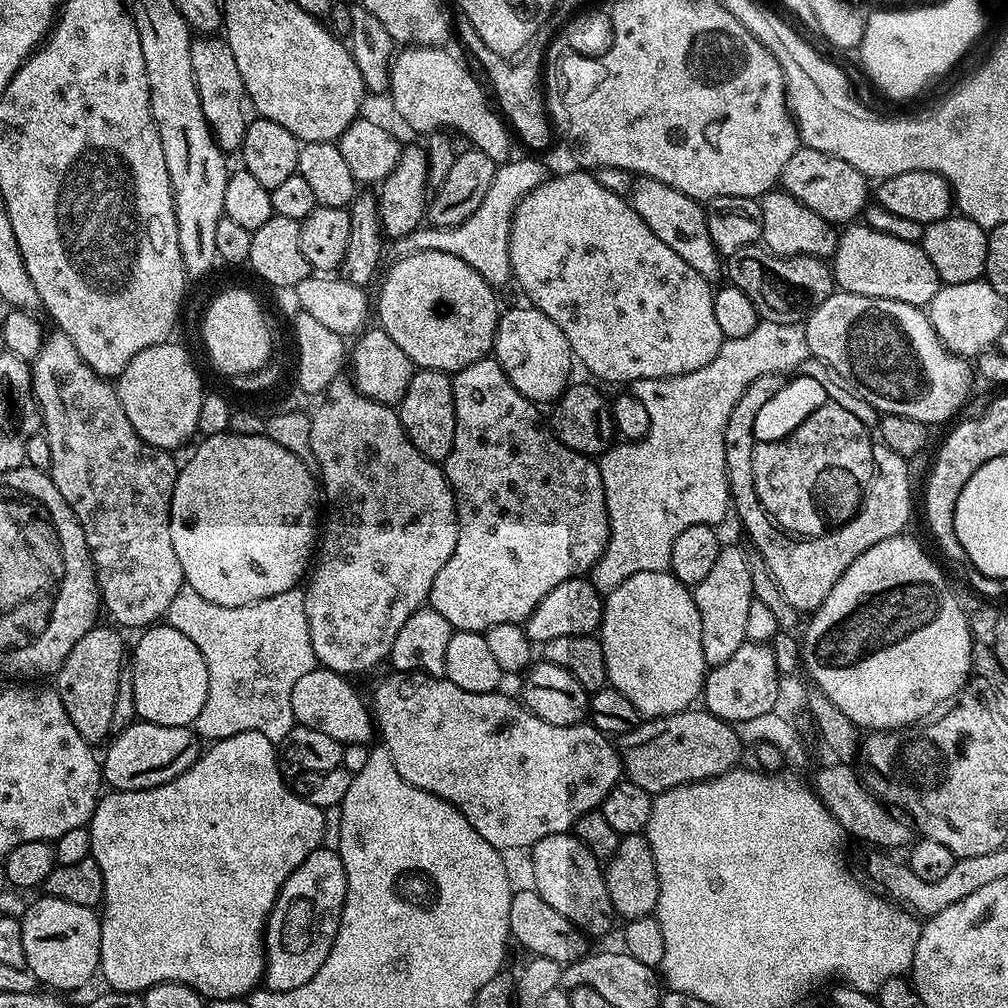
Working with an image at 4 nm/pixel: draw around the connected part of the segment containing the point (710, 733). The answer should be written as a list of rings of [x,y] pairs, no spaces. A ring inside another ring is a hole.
[[[707,710],[696,711],[675,712],[669,716],[653,716],[645,719],[634,730],[622,734],[618,738],[618,751],[623,775],[638,786],[642,786],[642,790],[659,794],[683,784],[693,784],[699,780],[721,776],[737,767],[741,763],[740,755],[743,754],[745,748],[739,731],[728,721],[718,719]]]

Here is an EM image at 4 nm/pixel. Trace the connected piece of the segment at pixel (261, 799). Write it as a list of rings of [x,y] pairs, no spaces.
[[[243,732],[225,740],[209,743],[197,758],[178,778],[162,786],[146,790],[108,790],[100,797],[91,820],[86,827],[92,843],[92,855],[102,870],[104,903],[100,916],[100,967],[99,975],[114,992],[135,992],[143,994],[147,988],[162,982],[179,982],[190,986],[209,1001],[218,998],[244,998],[264,978],[264,932],[265,924],[283,884],[292,871],[305,862],[306,856],[321,847],[324,830],[324,809],[310,806],[300,795],[292,791],[289,781],[280,773],[277,745],[266,734]]]

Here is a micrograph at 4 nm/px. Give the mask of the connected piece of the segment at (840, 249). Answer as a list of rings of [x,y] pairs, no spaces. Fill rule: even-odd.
[[[863,222],[849,223],[837,235],[836,254],[831,257],[830,267],[839,291],[890,298],[917,306],[929,304],[942,287],[938,270],[934,270],[934,262],[926,258],[919,243],[894,238],[894,234],[882,234]]]

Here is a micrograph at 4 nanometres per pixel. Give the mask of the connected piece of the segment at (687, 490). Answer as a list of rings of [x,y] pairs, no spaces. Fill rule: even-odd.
[[[761,320],[754,330],[750,330],[750,334],[746,334],[746,338],[725,340],[718,354],[714,354],[714,362],[702,366],[702,370],[681,376],[667,376],[661,380],[646,378],[632,381],[631,395],[636,396],[642,406],[646,406],[646,414],[650,414],[650,426],[641,440],[613,443],[598,460],[608,511],[608,545],[590,573],[590,579],[599,592],[613,592],[622,586],[622,582],[626,582],[626,578],[639,572],[669,571],[674,538],[678,538],[686,526],[720,526],[728,512],[730,516],[724,449],[724,431],[730,410],[734,410],[738,398],[742,398],[745,390],[758,378],[793,373],[796,370],[794,368],[804,359],[809,359],[809,356],[806,334],[800,324]]]

